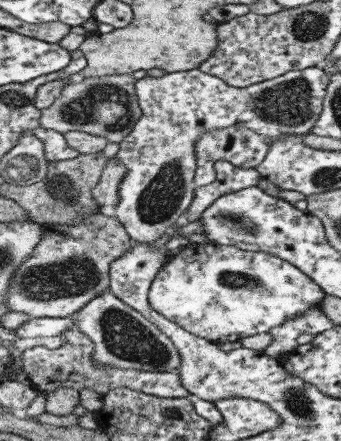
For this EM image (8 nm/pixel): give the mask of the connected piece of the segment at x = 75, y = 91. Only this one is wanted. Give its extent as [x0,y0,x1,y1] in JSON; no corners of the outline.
[41,74,142,143]

